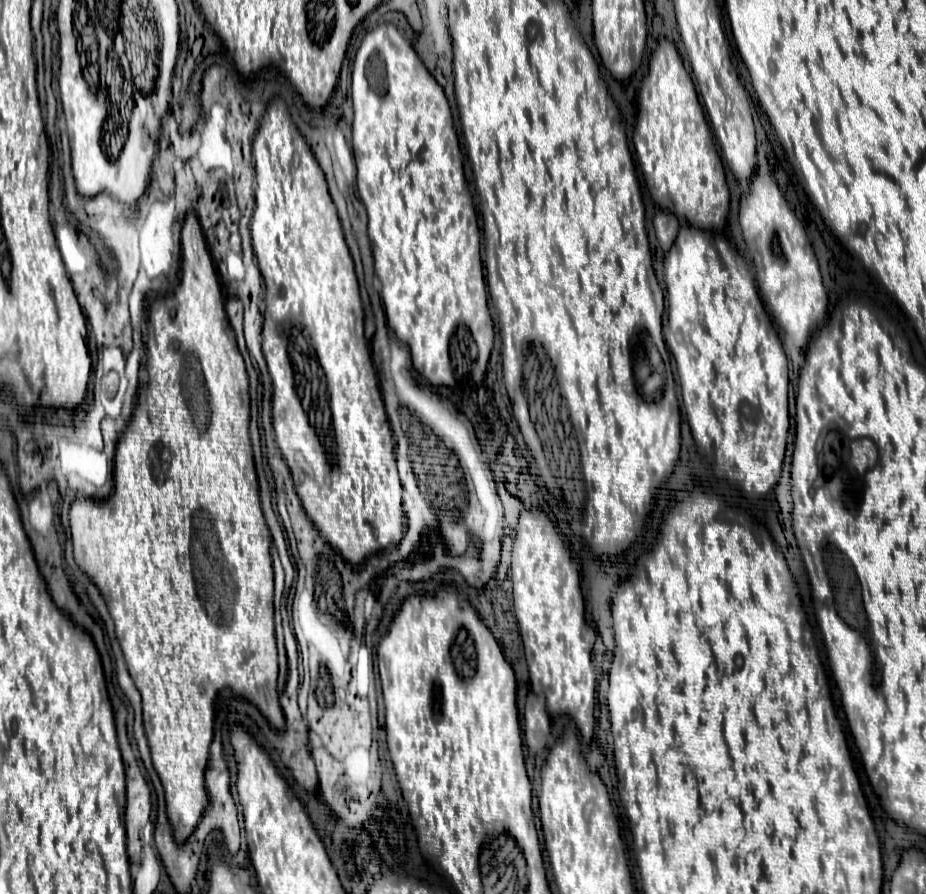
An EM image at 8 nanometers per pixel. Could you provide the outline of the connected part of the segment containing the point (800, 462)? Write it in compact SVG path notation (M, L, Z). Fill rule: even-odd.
M817 408L817 420L811 420L807 410L801 412L797 418L799 428L795 436L795 452L793 452L793 466L791 466L791 480L793 480L793 498L795 502L803 502L811 482L817 476L817 462L815 462L815 442L819 432L819 408Z

